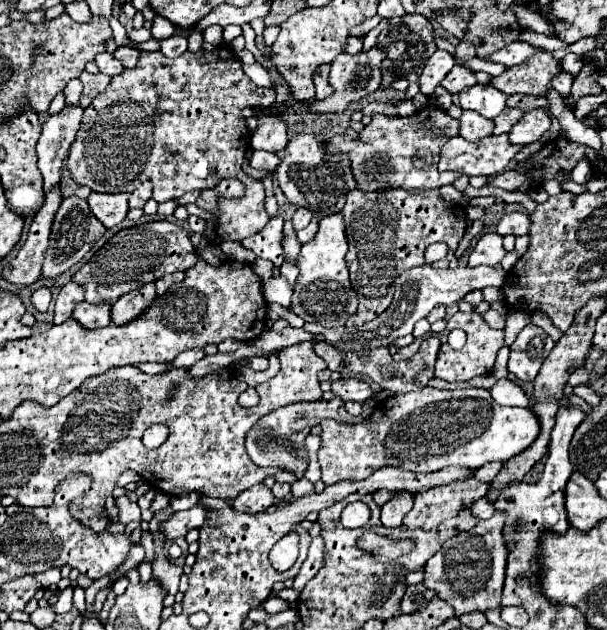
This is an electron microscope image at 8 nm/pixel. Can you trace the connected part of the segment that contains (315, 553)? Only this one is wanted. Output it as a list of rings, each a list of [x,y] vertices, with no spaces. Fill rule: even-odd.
[[[315,537],[315,539],[311,541],[307,559],[305,559],[305,563],[301,565],[301,571],[299,571],[299,575],[295,577],[295,581],[293,581],[293,589],[295,589],[297,593],[301,593],[303,587],[307,585],[307,581],[313,579],[313,575],[321,569],[321,565],[323,565],[323,549],[325,549],[325,547],[323,547],[323,539],[321,539],[321,537]]]

